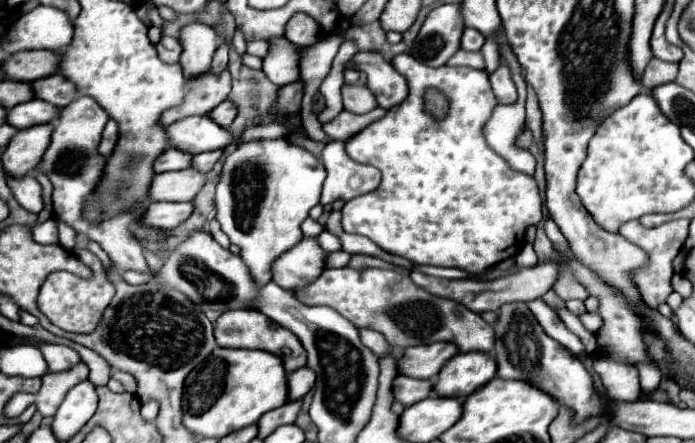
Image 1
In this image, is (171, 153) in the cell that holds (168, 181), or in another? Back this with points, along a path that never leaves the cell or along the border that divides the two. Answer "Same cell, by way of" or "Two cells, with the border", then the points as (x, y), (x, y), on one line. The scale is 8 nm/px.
Two cells, with the border (155, 173), (185, 170), (186, 168), (191, 167)

